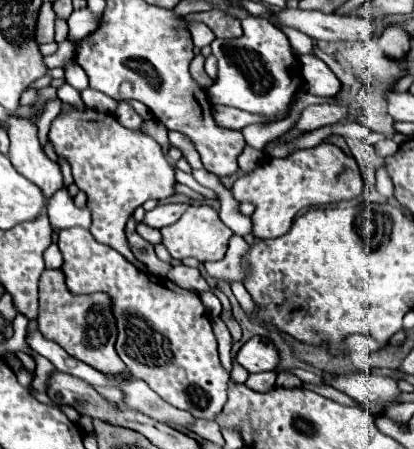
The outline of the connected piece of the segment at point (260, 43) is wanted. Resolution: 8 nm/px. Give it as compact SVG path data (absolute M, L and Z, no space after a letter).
M246 17L242 19L242 29L244 35L240 39L212 41L212 53L218 59L218 79L208 89L210 101L214 105L222 103L266 117L286 113L292 95L302 85L302 73L296 51L292 49L288 37L266 19Z

